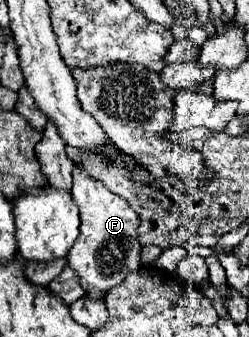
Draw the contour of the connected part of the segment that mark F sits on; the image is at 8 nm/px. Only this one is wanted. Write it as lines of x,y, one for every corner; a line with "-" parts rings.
81,167
73,169
71,195
79,205
81,233
69,249
69,267
79,275
81,287
93,299
101,299
111,287
119,285
129,273
141,267
141,243
137,239
139,215
125,199
111,193
99,179
85,175

